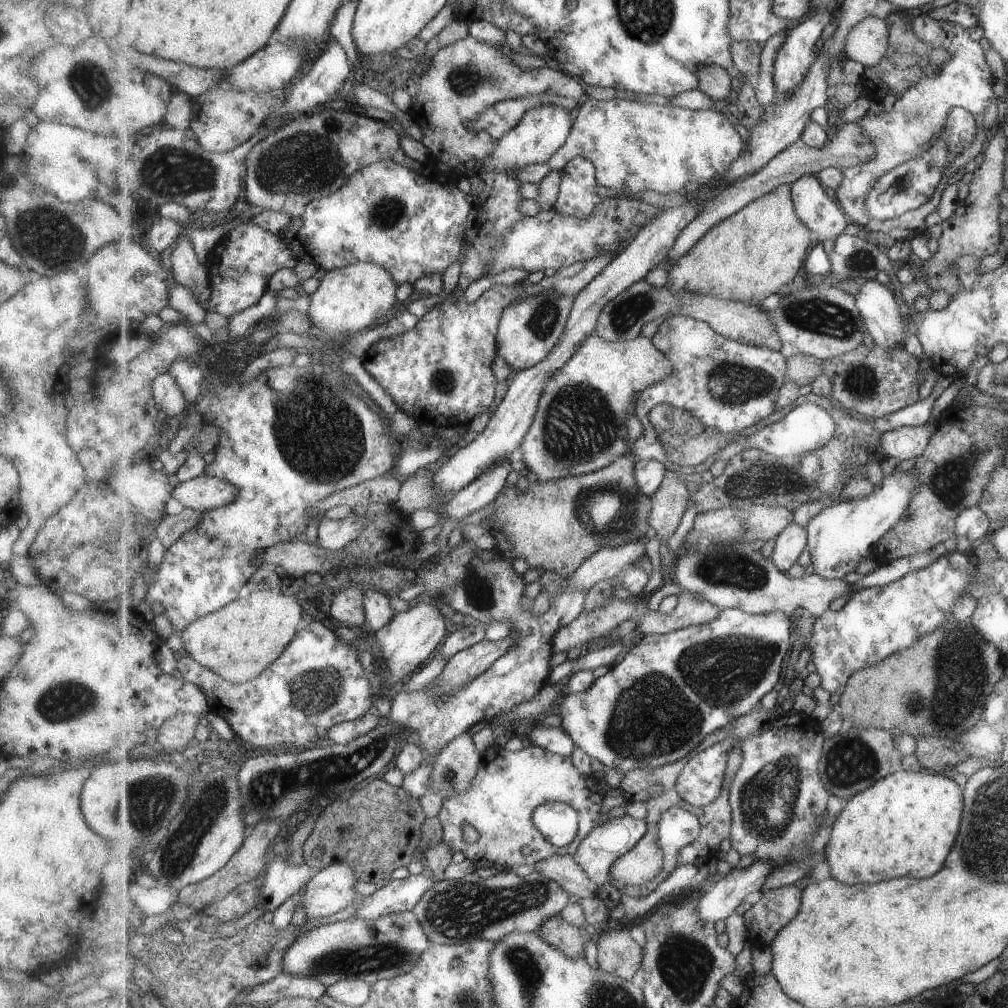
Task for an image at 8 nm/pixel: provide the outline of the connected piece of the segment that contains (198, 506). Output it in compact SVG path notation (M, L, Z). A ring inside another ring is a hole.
M204 474L176 485L172 498L184 508L203 512L232 504L236 498L236 489L225 480Z

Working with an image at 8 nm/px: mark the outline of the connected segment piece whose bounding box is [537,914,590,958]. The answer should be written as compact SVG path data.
M554 915L540 924L537 934L548 944L560 949L566 956L578 958L583 955L585 944L590 941L590 935L583 927L568 924L560 915Z

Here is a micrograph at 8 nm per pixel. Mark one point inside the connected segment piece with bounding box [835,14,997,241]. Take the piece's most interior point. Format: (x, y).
(902, 134)

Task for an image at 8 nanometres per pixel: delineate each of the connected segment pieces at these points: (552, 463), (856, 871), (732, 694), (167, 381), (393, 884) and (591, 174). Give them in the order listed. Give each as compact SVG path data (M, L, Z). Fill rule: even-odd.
M593 334L590 335L583 344L577 348L576 353L574 356L565 364L565 367L562 370L559 370L549 381L545 384L539 405L538 405L538 412L535 418L535 421L533 422L533 425L531 426L531 429L529 430L529 433L527 434L527 437L524 439L523 445L521 446L521 452L519 454L519 457L521 460L525 463L526 470L525 472L532 471L537 476L537 480L542 481L543 483L547 483L548 481L554 480L554 479L561 479L570 475L585 475L585 474L592 474L593 472L602 470L603 468L609 467L611 464L614 464L618 459L621 459L624 455L628 455L629 450L629 430L627 430L627 412L629 412L629 406L631 404L634 404L634 414L635 414L635 406L636 402L638 400L638 396L642 391L644 391L645 388L651 387L653 384L660 383L664 379L667 379L673 371L672 362L668 360L668 357L665 356L663 352L660 352L659 349L656 348L655 345L653 345L652 340L649 340L649 338L645 338L645 336L639 336L638 338L635 338L635 340L631 341L607 341L603 338L600 338L599 335Z
M927 770L895 771L849 799L834 819L825 845L832 876L851 886L901 876L935 876L959 836L964 802L964 789L952 778Z
M739 608L721 609L719 616L713 620L700 625L691 625L670 633L646 635L640 638L640 644L633 647L625 658L617 665L611 666L608 672L595 680L592 688L586 692L571 693L566 691L560 702L560 717L562 728L573 738L575 745L579 747L587 756L596 759L600 764L613 769L618 773L627 773L636 769L651 770L657 767L664 767L667 764L677 762L691 754L707 736L725 728L733 720L748 715L755 710L759 702L780 685L784 672L783 660L787 660L787 654L791 652L793 646L793 621L783 611L775 611L765 614L749 614Z
M162 373L152 384L156 404L162 415L179 416L192 408L170 373Z
M425 870L417 876L409 875L403 880L390 879L387 884L378 887L371 896L367 896L355 915L377 919L390 913L413 911L425 892L435 885L434 874Z
M573 157L565 166L558 198L552 207L559 215L585 221L604 202L599 196L596 165L587 158Z

